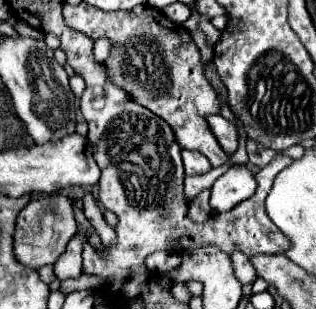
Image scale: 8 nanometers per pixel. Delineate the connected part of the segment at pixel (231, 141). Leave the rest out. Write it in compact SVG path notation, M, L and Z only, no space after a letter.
M219 114L217 116L207 116L207 122L211 124L211 132L215 134L221 148L227 154L233 154L237 150L237 130L235 130L235 126Z

